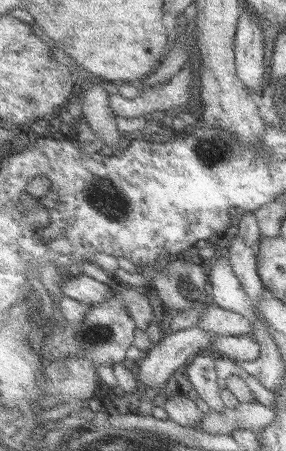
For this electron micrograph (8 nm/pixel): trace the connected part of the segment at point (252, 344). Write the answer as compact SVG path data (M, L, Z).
M255 336L218 337L214 354L227 357L245 365L256 361L262 354L262 347Z

